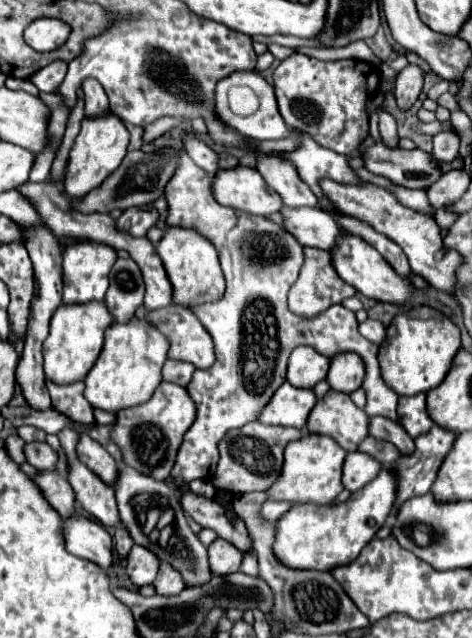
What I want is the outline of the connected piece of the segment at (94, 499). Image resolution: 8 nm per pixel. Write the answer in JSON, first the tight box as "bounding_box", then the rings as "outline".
{"bounding_box":[56,428,120,526],"outline":[[[64,428],[56,434],[60,438],[62,452],[68,460],[68,482],[76,492],[76,500],[82,504],[82,508],[92,514],[96,520],[100,520],[104,526],[116,526],[120,522],[118,506],[114,488],[104,484],[98,474],[94,474],[86,464],[78,460],[76,446],[78,446],[78,432],[74,428]]]}

